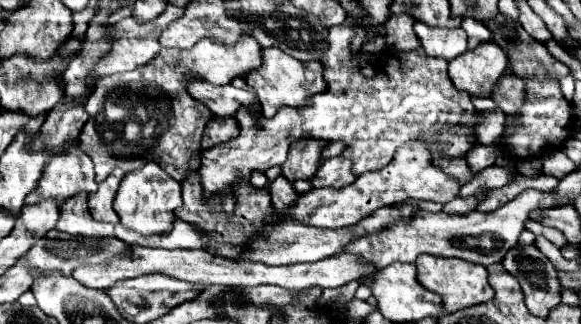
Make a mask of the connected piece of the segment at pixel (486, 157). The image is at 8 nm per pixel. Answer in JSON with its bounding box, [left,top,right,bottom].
[468,145,496,173]

